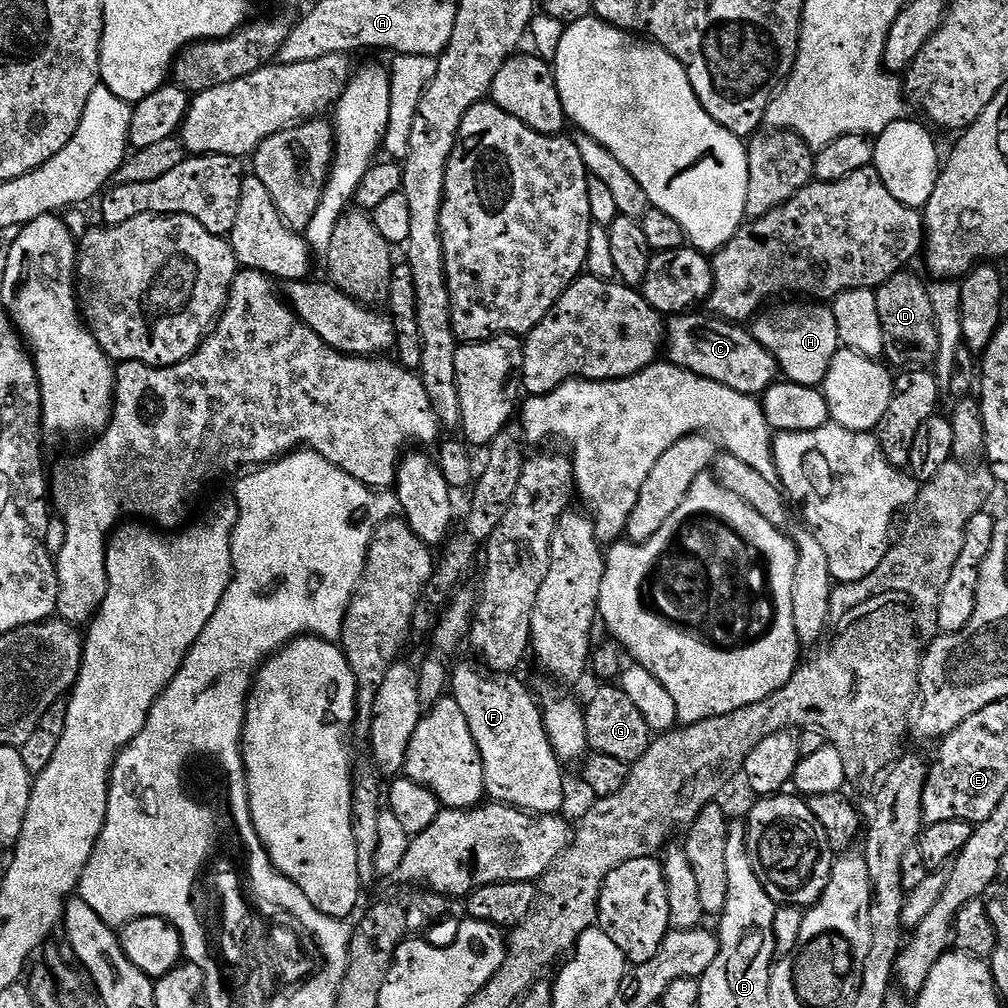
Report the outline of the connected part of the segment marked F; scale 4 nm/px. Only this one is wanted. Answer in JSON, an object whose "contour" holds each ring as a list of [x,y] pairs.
{"contour":[[[460,664],[450,672],[450,696],[462,709],[466,726],[470,726],[470,734],[474,734],[474,742],[482,754],[485,793],[497,804],[508,804],[537,816],[554,816],[564,804],[562,762],[548,741],[541,705],[518,677],[516,674],[493,674],[472,664]]]}

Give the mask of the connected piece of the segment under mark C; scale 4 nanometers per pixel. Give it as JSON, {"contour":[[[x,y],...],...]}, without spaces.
{"contour":[[[676,314],[666,324],[666,360],[682,370],[698,374],[710,382],[730,386],[738,394],[759,397],[778,379],[776,360],[747,327],[732,324],[711,314]]]}

